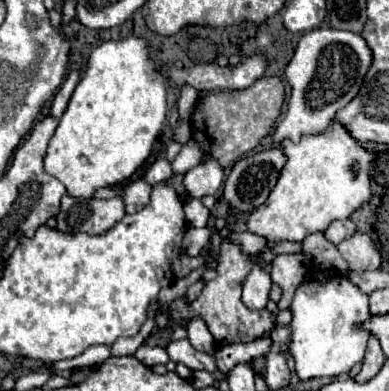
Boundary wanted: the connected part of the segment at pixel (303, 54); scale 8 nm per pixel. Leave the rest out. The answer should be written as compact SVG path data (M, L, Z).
M328 26L304 34L286 66L286 80L292 86L292 96L288 100L288 112L274 132L272 144L280 146L284 138L296 142L304 134L324 132L334 122L334 114L358 94L370 64L372 52L360 34Z

